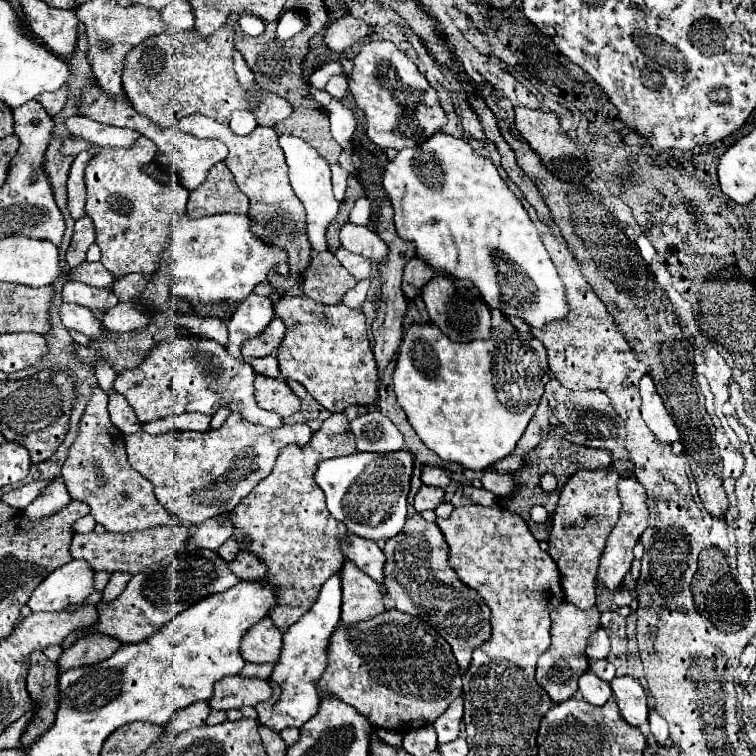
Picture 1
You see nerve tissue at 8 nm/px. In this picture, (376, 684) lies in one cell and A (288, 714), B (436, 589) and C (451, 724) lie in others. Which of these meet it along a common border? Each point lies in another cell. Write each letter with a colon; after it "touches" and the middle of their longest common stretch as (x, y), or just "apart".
A: touches (326, 659)
B: touches (435, 630)
C: touches (447, 708)

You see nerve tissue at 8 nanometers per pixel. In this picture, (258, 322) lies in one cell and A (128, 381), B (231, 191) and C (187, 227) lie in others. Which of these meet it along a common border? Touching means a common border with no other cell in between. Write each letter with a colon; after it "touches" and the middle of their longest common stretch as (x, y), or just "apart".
A: touches (233, 356)
B: apart
C: touches (245, 298)

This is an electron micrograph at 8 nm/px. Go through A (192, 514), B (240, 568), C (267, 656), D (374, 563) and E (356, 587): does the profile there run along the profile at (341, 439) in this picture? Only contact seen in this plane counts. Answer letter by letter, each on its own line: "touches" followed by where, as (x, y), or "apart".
A: touches (267, 475)
B: touches (255, 556)
C: touches (275, 624)
D: touches (340, 545)
E: touches (342, 565)

